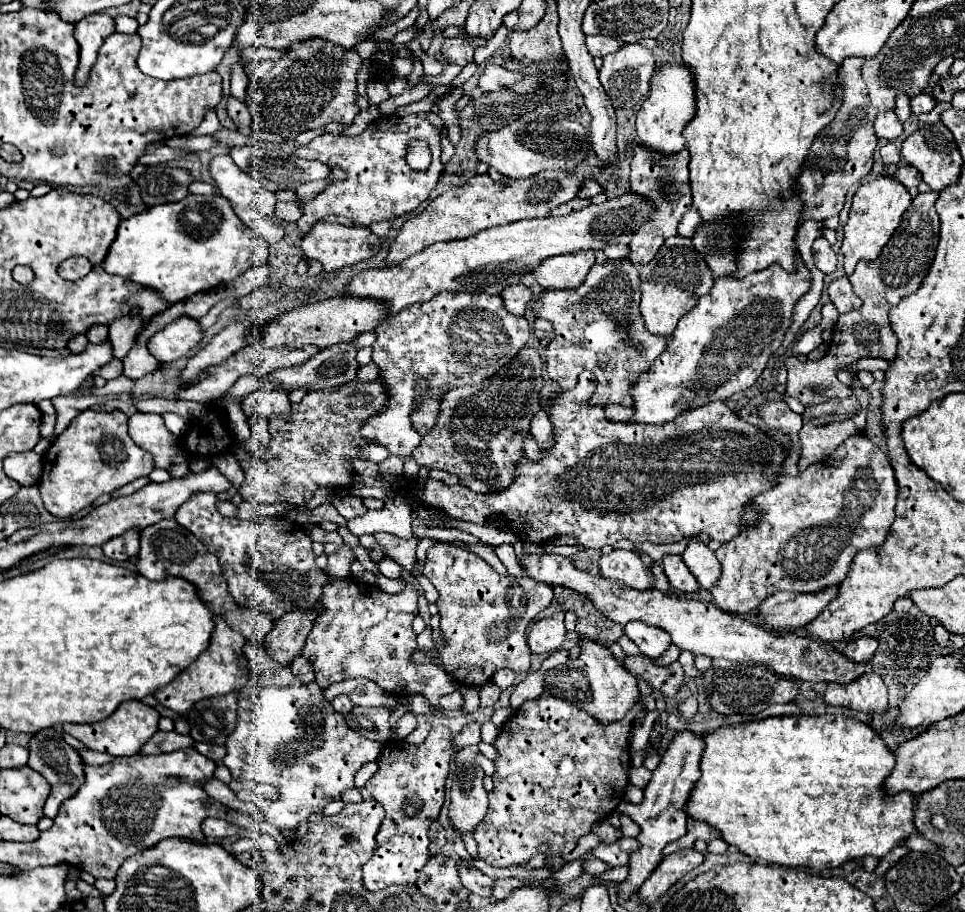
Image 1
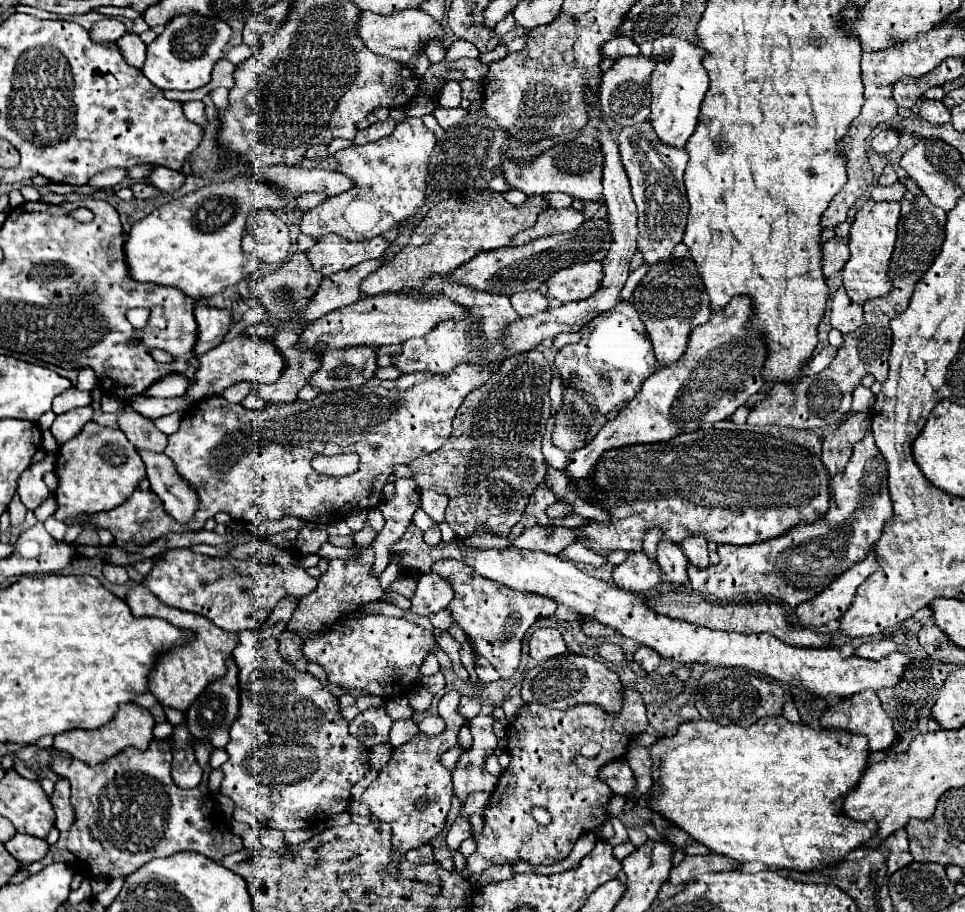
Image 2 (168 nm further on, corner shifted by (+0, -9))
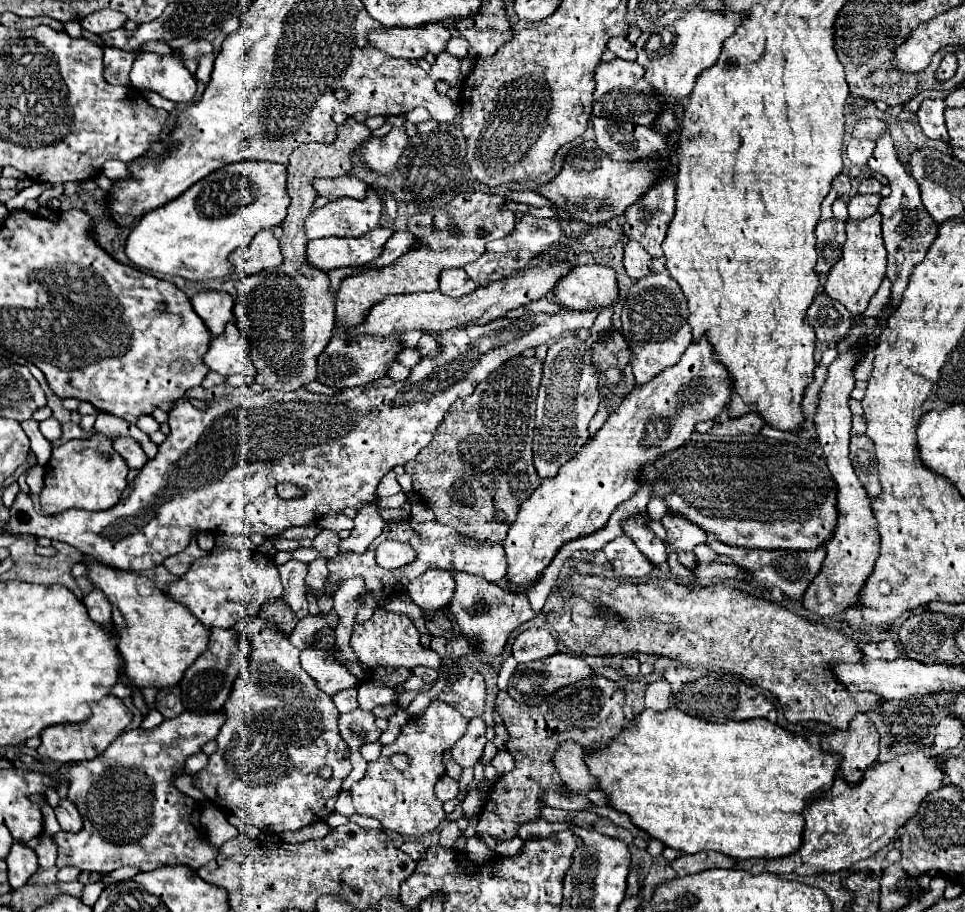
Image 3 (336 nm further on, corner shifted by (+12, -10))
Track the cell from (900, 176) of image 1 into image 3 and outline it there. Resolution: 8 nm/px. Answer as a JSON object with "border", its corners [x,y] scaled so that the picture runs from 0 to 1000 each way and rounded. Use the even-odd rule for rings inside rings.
{"border":[[[905,212],[905,214],[886,214],[880,218],[878,227],[880,227],[880,238],[882,240],[896,240],[896,238],[903,238],[911,223],[913,223],[913,214],[911,212]]]}

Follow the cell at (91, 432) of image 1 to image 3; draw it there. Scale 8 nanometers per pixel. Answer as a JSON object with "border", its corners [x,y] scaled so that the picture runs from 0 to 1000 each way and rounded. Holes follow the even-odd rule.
{"border":[[[94,477],[92,481],[74,481],[61,490],[55,490],[53,503],[47,510],[47,536],[42,541],[42,558],[47,565],[55,565],[55,563],[63,563],[67,558],[90,558],[90,560],[107,560],[107,558],[115,558],[127,536],[132,534],[132,523],[134,512],[132,508],[125,503],[125,499],[121,499],[121,495],[117,492],[117,484],[109,477]]]}

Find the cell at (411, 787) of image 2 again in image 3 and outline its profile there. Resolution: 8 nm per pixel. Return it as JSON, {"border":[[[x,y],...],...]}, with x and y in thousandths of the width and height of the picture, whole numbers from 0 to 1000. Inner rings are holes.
{"border":[[[449,766],[449,771],[436,786],[422,791],[422,795],[416,799],[413,810],[405,817],[399,817],[395,830],[382,837],[378,852],[364,863],[368,889],[372,894],[391,898],[397,905],[397,909],[403,909],[418,918],[432,920],[449,913],[461,898],[459,880],[449,870],[455,850],[461,845],[457,826],[469,819],[469,815],[482,804],[482,799],[484,788],[472,775],[465,775],[463,771]],[[409,821],[413,821],[413,826],[424,828],[424,845],[416,848],[403,839],[401,832]]]}

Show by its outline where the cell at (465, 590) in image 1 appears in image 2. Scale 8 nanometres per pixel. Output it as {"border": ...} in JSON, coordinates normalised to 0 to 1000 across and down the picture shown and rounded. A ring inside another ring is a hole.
{"border":[[[455,614],[449,618],[449,627],[457,629],[459,634],[465,634],[472,647],[472,656],[465,662],[465,669],[474,680],[474,684],[490,700],[492,715],[503,719],[515,732],[519,743],[530,743],[538,730],[540,702],[544,693],[556,680],[571,675],[577,669],[577,662],[559,651],[527,647],[517,638],[492,629],[488,621],[482,621],[482,616],[476,614]]]}

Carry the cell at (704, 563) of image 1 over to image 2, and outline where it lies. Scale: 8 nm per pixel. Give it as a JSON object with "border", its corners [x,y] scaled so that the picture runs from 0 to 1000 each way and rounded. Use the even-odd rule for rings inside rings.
{"border":[[[712,588],[710,592],[706,592],[706,601],[708,601],[710,610],[712,610],[722,623],[735,621],[733,592],[731,592],[728,588]]]}

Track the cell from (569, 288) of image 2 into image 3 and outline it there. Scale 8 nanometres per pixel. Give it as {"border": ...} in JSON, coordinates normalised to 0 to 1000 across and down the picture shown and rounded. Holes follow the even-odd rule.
{"border":[[[596,291],[573,315],[575,328],[588,339],[629,337],[639,330],[639,306],[631,293],[625,291]]]}

